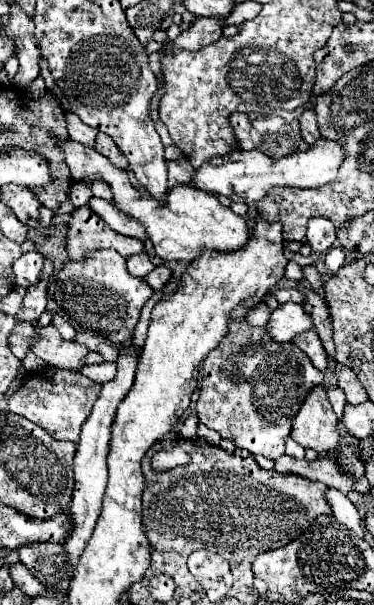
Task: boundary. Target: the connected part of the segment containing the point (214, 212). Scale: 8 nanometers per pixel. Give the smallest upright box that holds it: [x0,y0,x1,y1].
[58,139,250,263]

